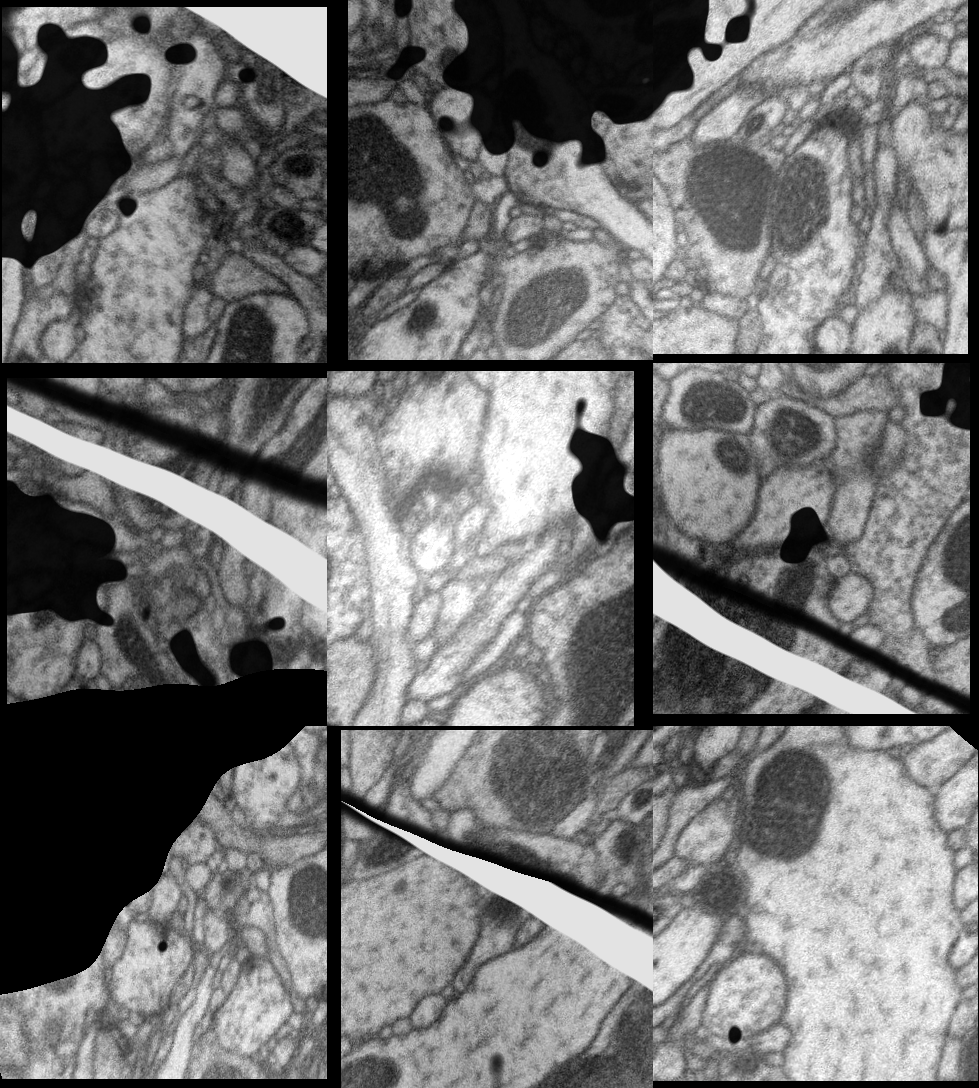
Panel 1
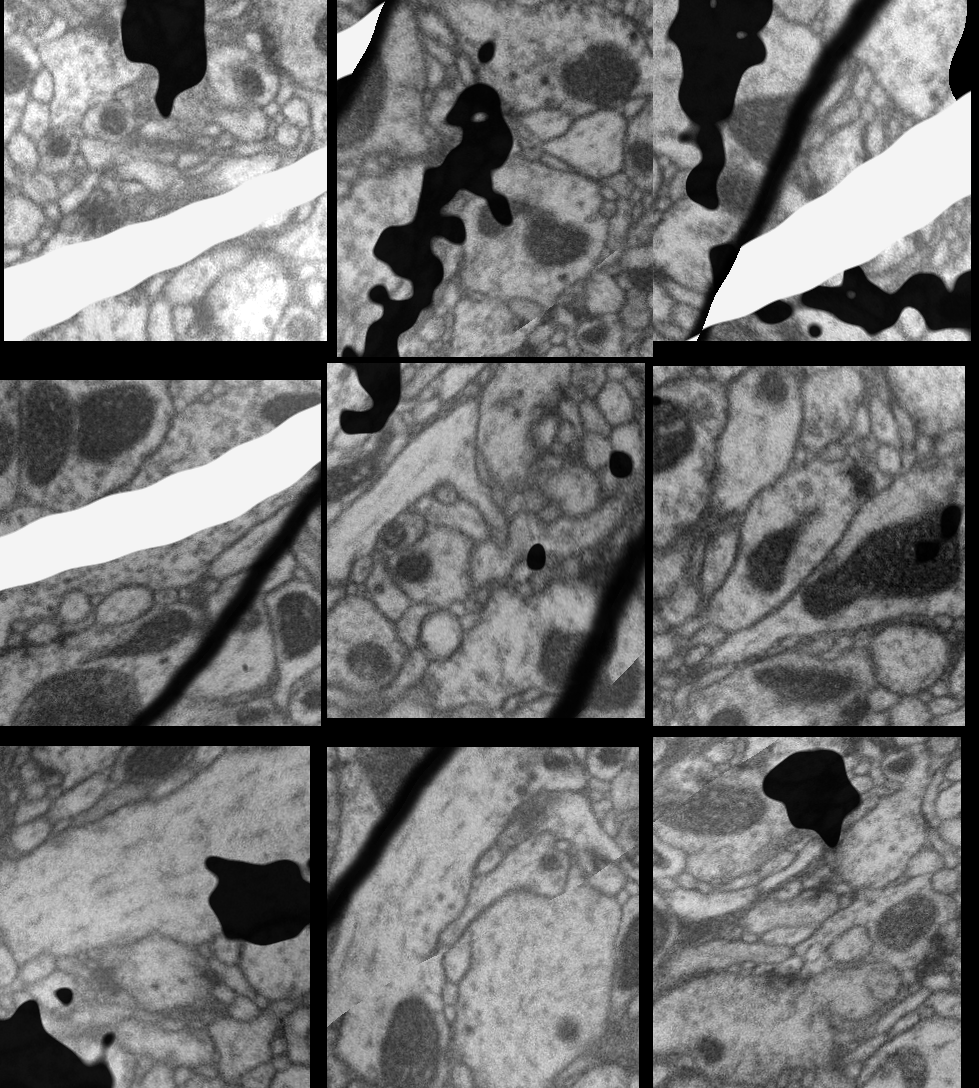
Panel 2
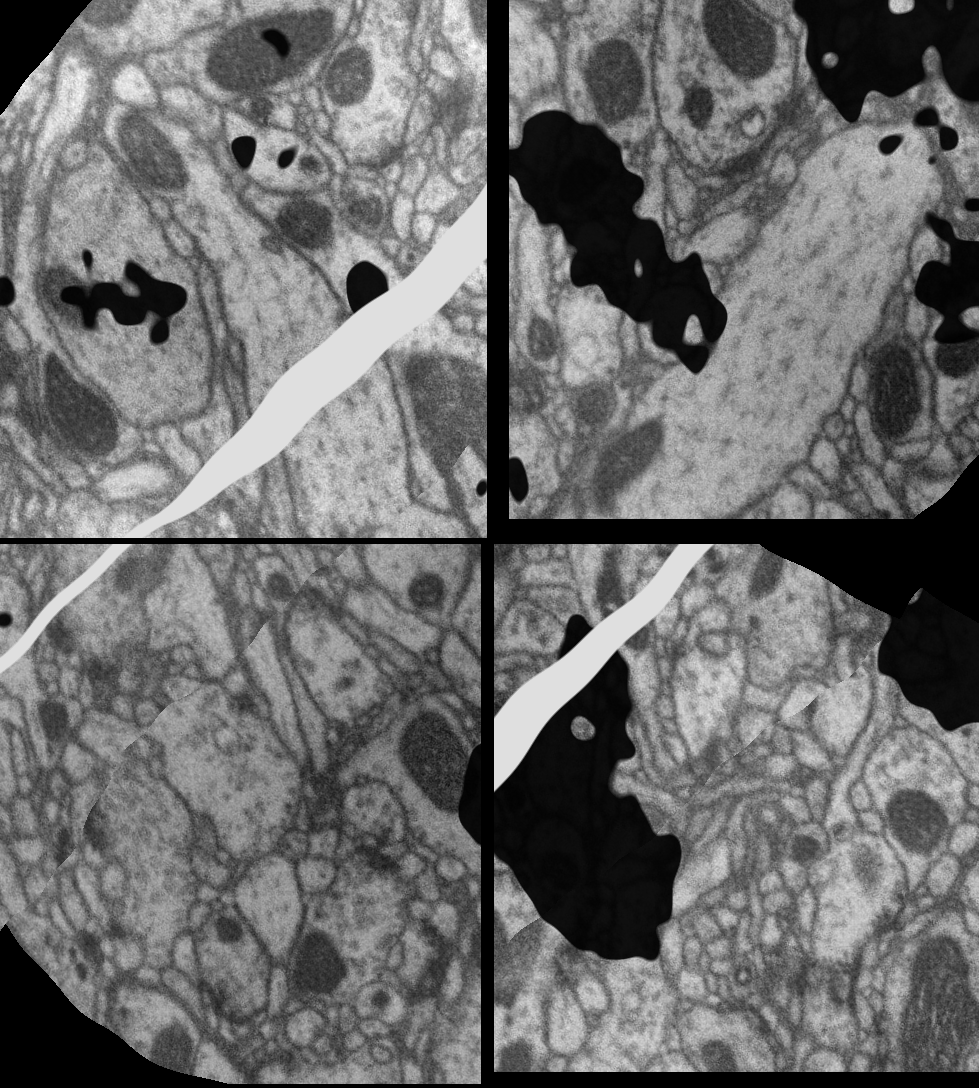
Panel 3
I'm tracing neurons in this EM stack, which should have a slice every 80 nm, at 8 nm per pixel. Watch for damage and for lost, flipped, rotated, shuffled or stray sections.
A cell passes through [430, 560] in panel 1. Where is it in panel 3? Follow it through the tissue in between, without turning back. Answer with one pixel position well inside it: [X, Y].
[782, 174]

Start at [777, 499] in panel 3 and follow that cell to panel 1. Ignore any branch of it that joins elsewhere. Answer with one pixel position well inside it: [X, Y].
[969, 880]

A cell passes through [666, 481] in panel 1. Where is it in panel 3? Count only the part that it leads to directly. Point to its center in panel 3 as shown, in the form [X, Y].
[422, 562]

